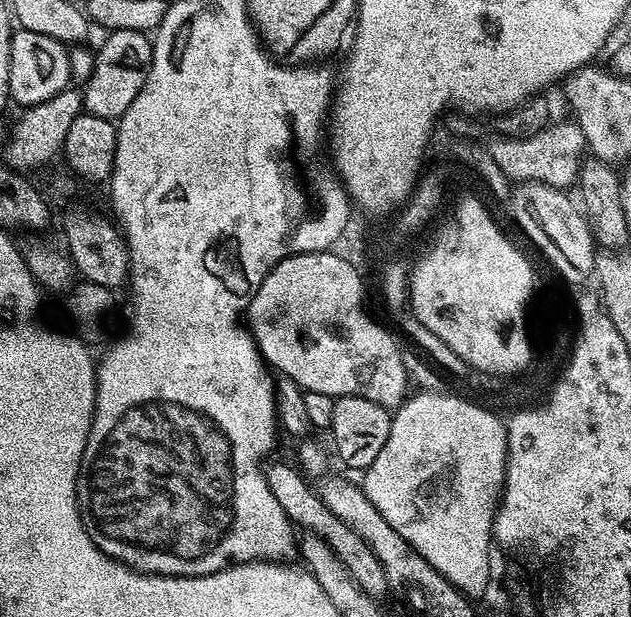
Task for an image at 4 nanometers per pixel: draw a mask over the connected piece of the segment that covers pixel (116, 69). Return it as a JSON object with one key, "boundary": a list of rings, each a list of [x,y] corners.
{"boundary":[[[113,30],[106,35],[95,55],[95,71],[82,87],[83,109],[93,116],[101,116],[117,120],[137,100],[137,92],[145,84],[149,76],[149,68],[153,60],[153,42],[141,30]]]}

